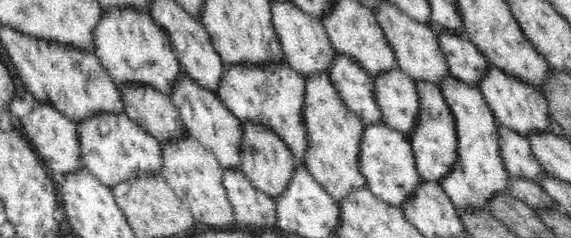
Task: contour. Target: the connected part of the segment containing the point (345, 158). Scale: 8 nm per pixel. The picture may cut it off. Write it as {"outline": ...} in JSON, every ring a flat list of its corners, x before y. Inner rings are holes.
{"outline":[[309,74,305,77,305,98,303,114,309,150,305,154,304,168,311,173,313,179,331,195,335,200,347,198,351,192,367,187,367,179,361,173,359,159,359,142,365,132,364,122,351,112,339,92,331,83,328,74]]}

